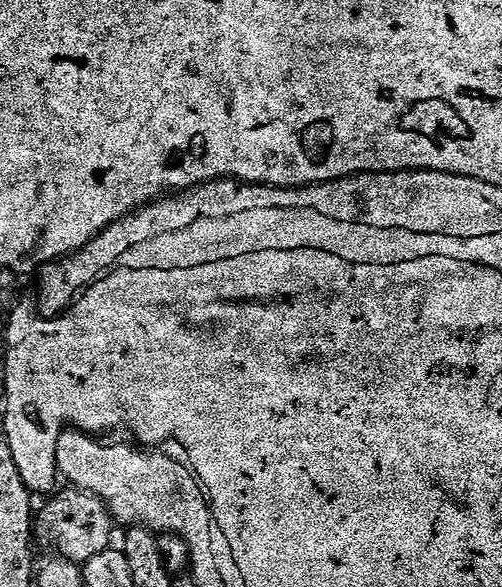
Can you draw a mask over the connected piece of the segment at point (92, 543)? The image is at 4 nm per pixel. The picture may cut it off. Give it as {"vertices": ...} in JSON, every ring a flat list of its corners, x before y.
{"vertices":[[76,488,65,489,69,490,63,491,64,489,62,489,60,493,46,501,50,502,42,510,40,507,35,518,35,526,40,533,42,530,51,541,66,546,70,550,68,553,74,562,84,564,114,545,115,519,109,513,109,507,105,505,105,501,99,496,87,494]]}

